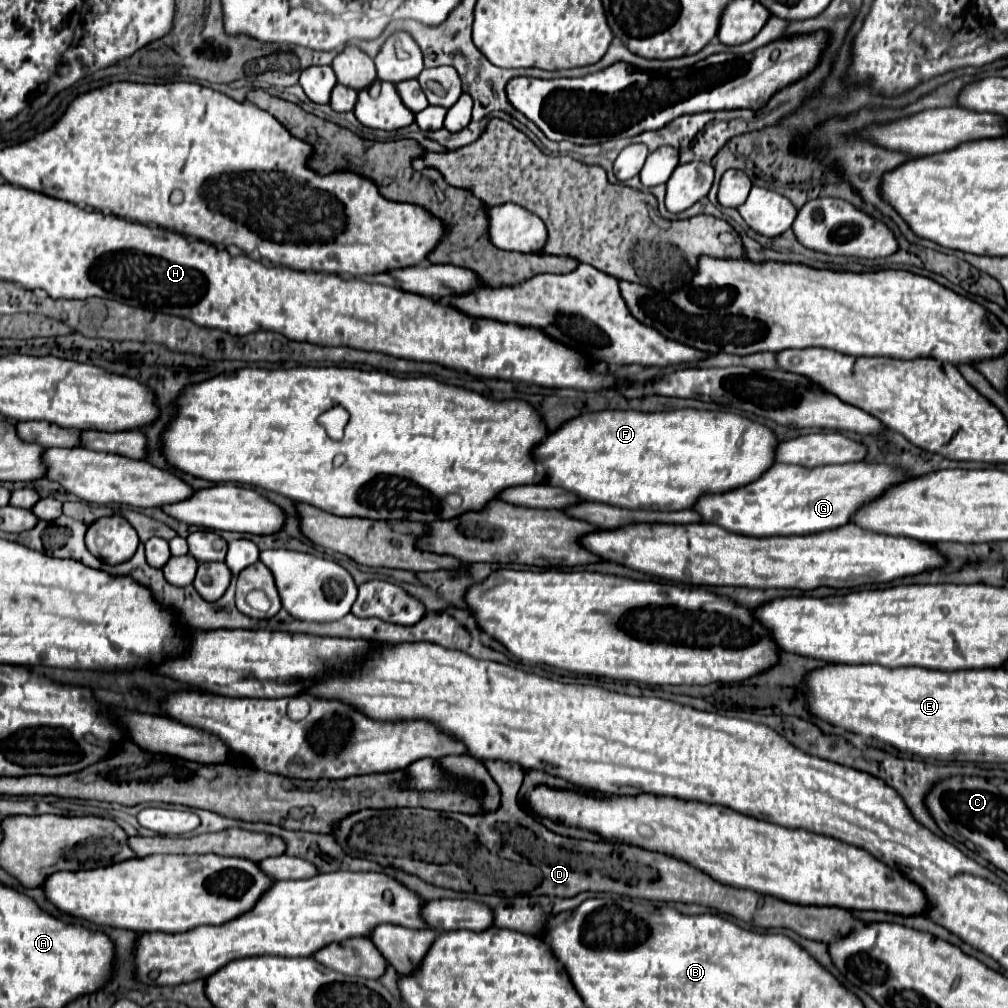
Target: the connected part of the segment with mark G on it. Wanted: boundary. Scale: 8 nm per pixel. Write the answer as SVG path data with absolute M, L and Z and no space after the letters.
M774 463L756 481L744 487L726 493L700 495L692 511L702 517L702 523L716 523L726 531L740 535L810 535L846 525L860 505L872 501L884 491L884 487L900 483L902 479L908 479L908 475L894 467L876 463L846 463L814 469Z

